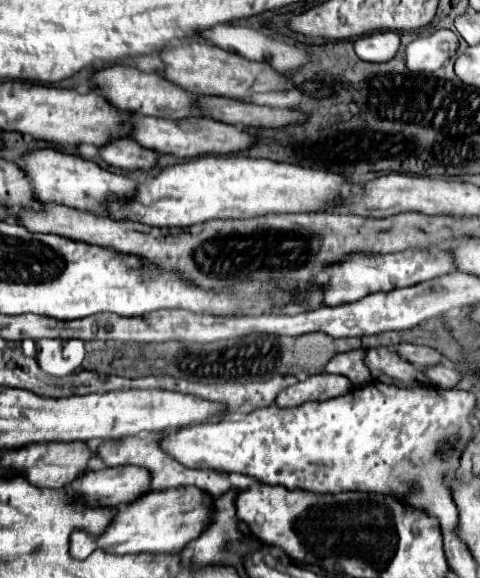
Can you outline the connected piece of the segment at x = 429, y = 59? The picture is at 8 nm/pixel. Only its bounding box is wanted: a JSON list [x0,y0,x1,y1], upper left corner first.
[405,30,457,72]

